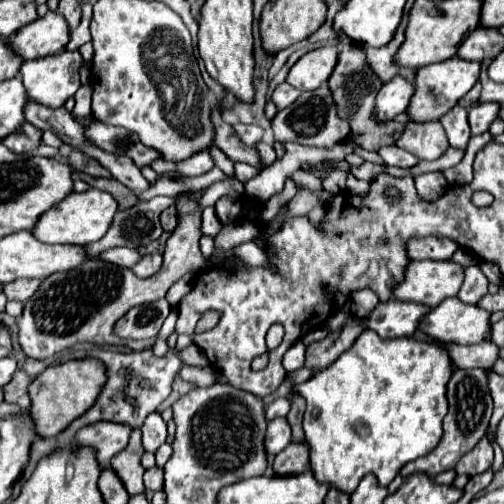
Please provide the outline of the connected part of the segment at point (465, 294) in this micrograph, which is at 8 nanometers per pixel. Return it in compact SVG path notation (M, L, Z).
M479 266L465 268L465 280L463 280L463 286L461 286L457 298L467 304L477 304L479 298L485 294L487 294L487 278L479 270Z

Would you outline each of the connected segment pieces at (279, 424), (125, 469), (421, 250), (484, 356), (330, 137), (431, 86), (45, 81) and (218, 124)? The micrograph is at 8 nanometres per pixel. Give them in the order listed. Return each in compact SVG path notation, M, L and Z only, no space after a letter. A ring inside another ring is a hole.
M275 418L267 424L267 434L265 434L265 450L267 454L277 454L281 452L287 444L291 442L291 428L285 418Z
M133 430L131 432L131 442L127 444L125 450L121 450L119 454L115 454L115 458L111 458L109 466L111 470L115 470L115 474L119 474L119 480L123 482L123 486L127 486L127 494L135 496L141 494L143 488L143 466L139 464L143 454L143 446L141 446L141 430Z
M443 236L427 238L409 238L407 240L407 258L411 260L449 260L457 250L457 242L451 242Z
M441 342L441 346L447 350L451 360L459 368L491 368L499 356L499 348L493 342L481 342L481 344L469 344L469 346Z
M327 84L319 86L313 92L303 92L289 108L277 112L273 118L273 134L279 142L295 142L303 146L317 146L317 148L333 148L341 140L351 134L351 126L347 120L339 118L335 100L331 98L331 90Z
M457 56L445 62L419 68L417 78L415 78L415 94L409 102L407 112L411 114L415 122L431 122L431 120L441 118L445 112L449 112L459 102L459 98L463 98L473 88L473 84L479 80L479 70L481 70L479 62L461 60Z
M65 50L55 56L25 60L21 66L21 78L33 102L49 108L61 108L81 86L81 66L81 54Z
M215 110L213 116L213 126L215 126L215 140L213 144L223 150L223 154L227 154L227 158L231 158L233 162L245 162L245 164L251 164L255 166L257 170L261 170L261 160L259 160L259 154L257 154L257 148L249 148L245 146L233 132L233 128L229 124L223 122L221 118L221 110Z

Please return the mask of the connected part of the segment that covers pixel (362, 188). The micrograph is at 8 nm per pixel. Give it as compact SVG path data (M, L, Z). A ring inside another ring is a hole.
M348 171L346 188L352 195L364 196L369 191L369 182L357 180L357 178Z

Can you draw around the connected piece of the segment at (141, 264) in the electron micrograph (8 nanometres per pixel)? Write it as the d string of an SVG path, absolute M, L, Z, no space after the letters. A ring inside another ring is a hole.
M159 252L147 254L147 256L143 256L131 270L133 270L139 278L149 278L149 276L153 276L153 274L161 268L161 262L163 262L163 256L161 256Z

